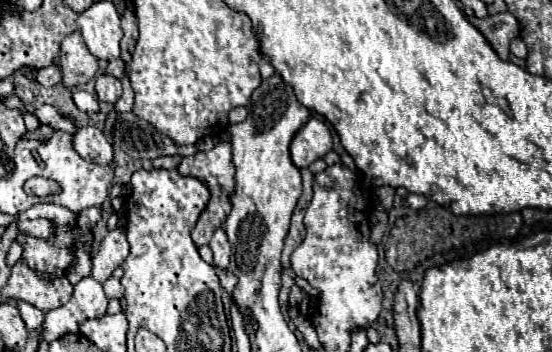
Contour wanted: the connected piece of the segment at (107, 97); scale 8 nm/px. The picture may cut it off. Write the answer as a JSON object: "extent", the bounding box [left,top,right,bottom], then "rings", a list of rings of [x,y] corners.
{"extent":[96,75,122,103],"rings":[[[100,75],[96,79],[96,95],[100,101],[106,103],[116,103],[122,95],[122,83],[120,79],[112,77],[112,75]]]}

